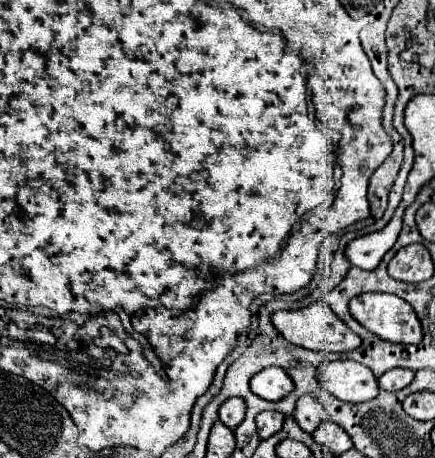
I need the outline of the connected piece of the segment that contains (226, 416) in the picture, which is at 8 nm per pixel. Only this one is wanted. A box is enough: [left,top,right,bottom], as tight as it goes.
[219,398,245,430]

